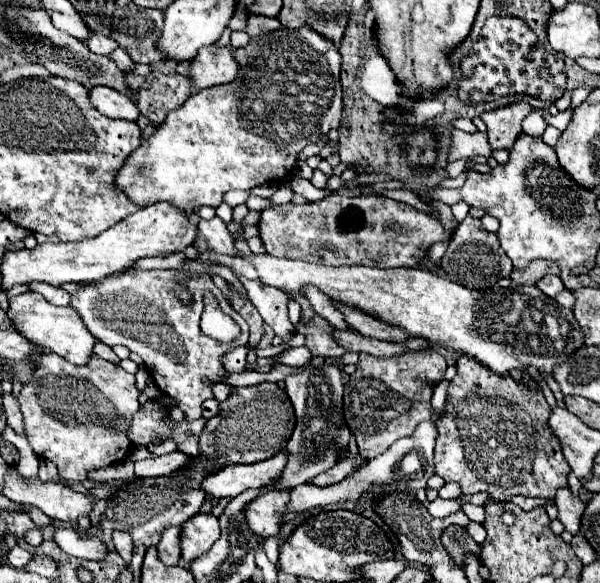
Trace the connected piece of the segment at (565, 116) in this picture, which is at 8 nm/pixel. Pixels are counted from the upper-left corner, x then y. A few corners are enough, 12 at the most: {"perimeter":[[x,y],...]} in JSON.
{"perimeter":[[542,109],[548,125],[563,132],[572,118],[573,111],[559,112],[553,116]]}

